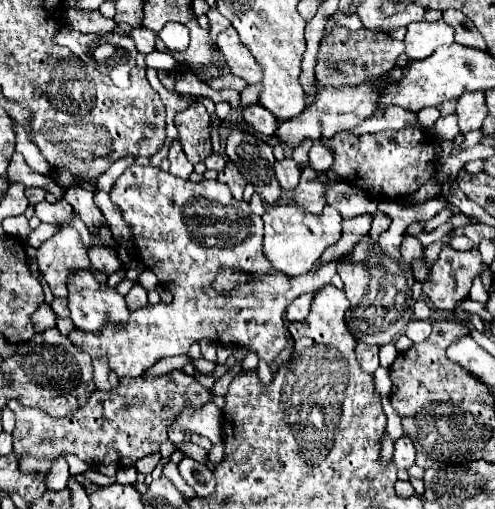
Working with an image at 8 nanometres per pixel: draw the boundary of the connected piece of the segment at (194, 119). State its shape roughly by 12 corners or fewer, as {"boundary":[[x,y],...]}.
{"boundary":[[202,104],[174,118],[192,164],[212,154],[210,116]]}

